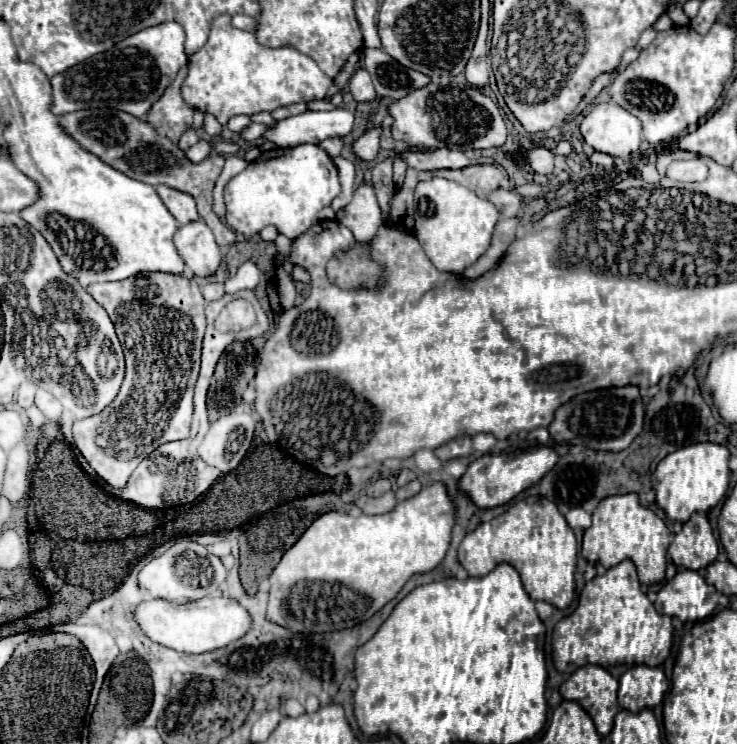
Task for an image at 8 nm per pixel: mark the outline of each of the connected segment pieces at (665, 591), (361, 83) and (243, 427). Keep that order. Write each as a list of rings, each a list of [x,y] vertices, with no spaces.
[[[680,570],[656,594],[656,610],[680,618],[682,622],[698,622],[712,616],[720,594],[708,586],[698,572]]]
[[[356,70],[354,76],[350,78],[350,92],[356,102],[374,102],[378,94],[374,92],[370,74],[366,70]]]
[[[246,412],[222,416],[210,426],[208,434],[198,446],[200,458],[220,472],[234,470],[252,444],[254,426],[256,420]]]

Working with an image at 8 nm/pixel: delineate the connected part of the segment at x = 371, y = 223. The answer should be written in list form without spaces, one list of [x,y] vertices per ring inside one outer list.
[[[360,184],[354,192],[352,202],[336,214],[336,220],[350,228],[356,240],[370,240],[370,236],[374,236],[374,226],[378,226],[378,202],[374,188]]]

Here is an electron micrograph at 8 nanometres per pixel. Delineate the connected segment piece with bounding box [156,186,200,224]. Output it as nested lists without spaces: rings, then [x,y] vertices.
[[[156,186],[158,196],[170,210],[170,214],[180,222],[180,224],[190,224],[194,220],[200,220],[198,210],[196,210],[196,200],[190,194],[178,192],[170,186]]]

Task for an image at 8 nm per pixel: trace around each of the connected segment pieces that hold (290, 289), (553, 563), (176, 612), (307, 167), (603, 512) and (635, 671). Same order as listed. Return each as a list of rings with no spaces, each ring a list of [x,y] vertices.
[[[278,270],[278,294],[280,294],[280,304],[284,310],[294,306],[294,298],[296,298],[296,288],[292,282],[292,276],[286,274],[284,270]]]
[[[530,496],[516,502],[504,514],[492,518],[490,522],[480,524],[462,540],[458,548],[458,560],[472,578],[486,576],[492,572],[492,568],[504,562],[514,566],[522,578],[526,594],[534,602],[542,600],[552,604],[554,608],[564,610],[574,600],[578,544],[572,528],[568,528],[556,504],[546,498]]]
[[[208,596],[198,602],[188,602],[180,606],[170,604],[166,600],[144,602],[136,608],[136,620],[154,642],[186,654],[204,654],[224,648],[234,640],[246,636],[252,624],[250,612],[246,612],[246,608],[240,602],[226,596]]]
[[[298,144],[294,148],[276,148],[262,152],[262,156],[250,162],[240,174],[236,174],[224,188],[224,202],[226,202],[226,222],[240,234],[258,234],[264,226],[272,224],[278,228],[280,234],[288,238],[296,238],[304,234],[314,222],[322,208],[330,206],[330,202],[340,194],[338,182],[338,168],[334,160],[316,144]]]
[[[636,494],[608,496],[598,504],[592,514],[592,526],[584,532],[582,558],[590,564],[602,564],[606,570],[628,558],[636,566],[640,584],[654,586],[664,580],[668,544],[670,532],[664,520],[660,520],[652,510],[640,506]]]
[[[632,666],[620,678],[618,704],[624,710],[640,712],[642,708],[654,708],[662,702],[668,690],[668,680],[660,668]]]

